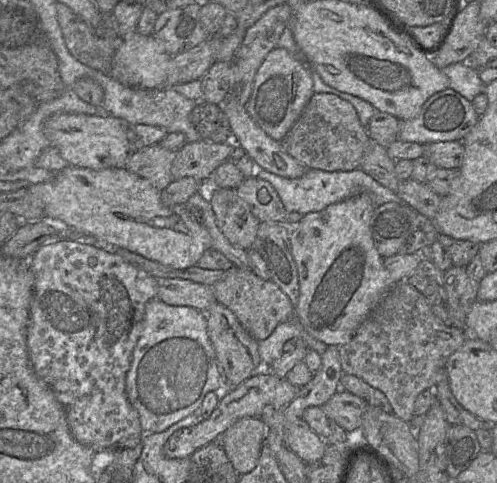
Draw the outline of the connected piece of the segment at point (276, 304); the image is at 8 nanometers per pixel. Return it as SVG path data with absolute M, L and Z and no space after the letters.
M233 266L224 272L222 279L212 289L216 300L230 309L257 341L268 338L278 324L295 319L295 307L289 297L271 279L263 280L251 269Z

